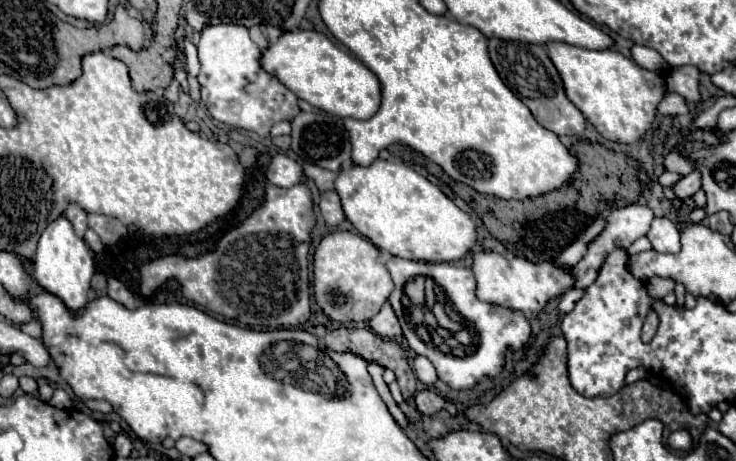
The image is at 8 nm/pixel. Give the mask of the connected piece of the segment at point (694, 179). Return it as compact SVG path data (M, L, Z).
M692 171L690 175L682 177L672 189L680 199L686 199L686 197L692 197L700 187L702 187L702 175L700 171Z

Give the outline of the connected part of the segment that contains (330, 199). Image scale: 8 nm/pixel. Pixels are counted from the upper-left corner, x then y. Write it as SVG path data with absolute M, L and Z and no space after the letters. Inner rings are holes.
M326 191L318 205L320 205L320 213L322 213L324 221L330 227L338 227L346 219L344 211L342 211L342 205L340 205L340 197L338 197L336 191Z

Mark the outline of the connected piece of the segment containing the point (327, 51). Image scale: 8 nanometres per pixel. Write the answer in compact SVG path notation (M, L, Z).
M316 31L284 33L278 43L264 51L260 65L266 73L278 77L298 99L324 109L336 117L370 119L382 101L378 77L356 57L336 47L326 35Z

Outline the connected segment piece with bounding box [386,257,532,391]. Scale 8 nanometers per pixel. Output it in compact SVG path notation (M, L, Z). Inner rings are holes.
M390 257L386 261L386 267L392 275L392 281L394 281L394 291L390 295L390 303L402 323L402 329L404 329L404 337L408 339L408 345L410 349L416 353L416 355L424 355L428 357L434 367L438 369L438 377L452 389L456 391L470 391L474 389L482 379L494 379L502 373L504 369L504 355L508 349L522 349L528 345L530 341L530 335L532 335L532 327L530 327L530 321L524 317L524 313L516 311L516 309L506 309L506 307L500 307L500 305L492 305L492 303L482 303L478 297L476 297L476 279L474 279L474 273L472 269L466 269L466 267L460 267L460 265L454 265L454 263L424 263L424 261L410 261L410 259L400 259L400 257ZM416 275L428 275L432 277L448 295L450 303L454 305L454 309L474 325L476 333L478 333L478 347L472 355L468 357L454 357L454 355L444 355L440 353L436 347L430 347L426 345L414 331L414 327L408 323L406 315L402 313L402 295L404 295L404 285L408 279L414 279Z

